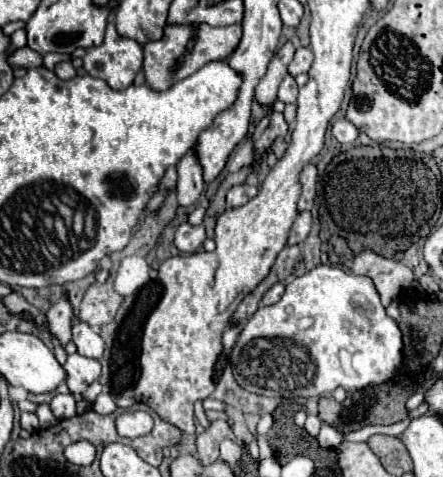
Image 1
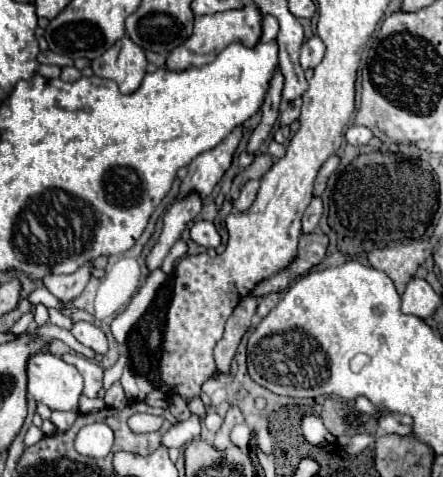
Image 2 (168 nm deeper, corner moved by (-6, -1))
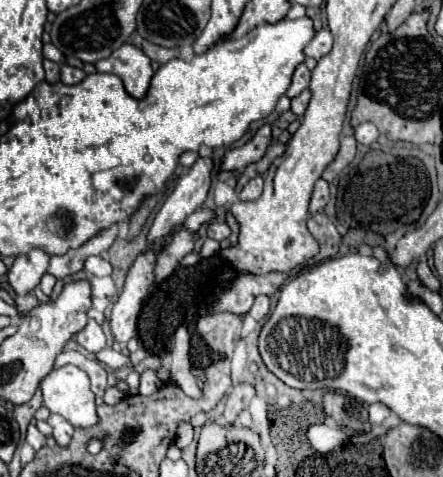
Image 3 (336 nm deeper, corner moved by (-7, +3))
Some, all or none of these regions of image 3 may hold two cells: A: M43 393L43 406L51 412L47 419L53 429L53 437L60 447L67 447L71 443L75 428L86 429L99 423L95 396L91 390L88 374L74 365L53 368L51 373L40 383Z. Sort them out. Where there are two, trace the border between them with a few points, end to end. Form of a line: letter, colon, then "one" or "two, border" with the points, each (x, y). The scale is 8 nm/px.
A: two, border (51, 414), (60, 414), (74, 428)

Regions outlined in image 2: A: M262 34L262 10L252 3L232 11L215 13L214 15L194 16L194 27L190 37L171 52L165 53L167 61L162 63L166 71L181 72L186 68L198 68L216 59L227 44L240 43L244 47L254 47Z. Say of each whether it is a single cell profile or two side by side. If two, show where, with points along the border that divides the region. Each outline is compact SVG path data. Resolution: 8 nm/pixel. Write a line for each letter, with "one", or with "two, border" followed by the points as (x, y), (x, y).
A: one

